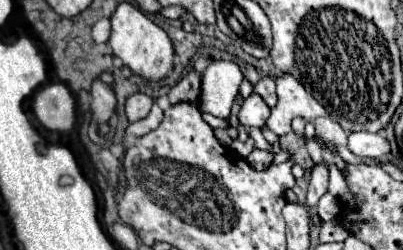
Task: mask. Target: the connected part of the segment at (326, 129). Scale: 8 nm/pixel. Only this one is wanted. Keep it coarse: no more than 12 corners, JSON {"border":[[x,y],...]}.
{"border":[[331,117],[312,121],[316,135],[332,143],[348,163],[378,165],[370,157],[358,159],[346,147],[346,131]]}

